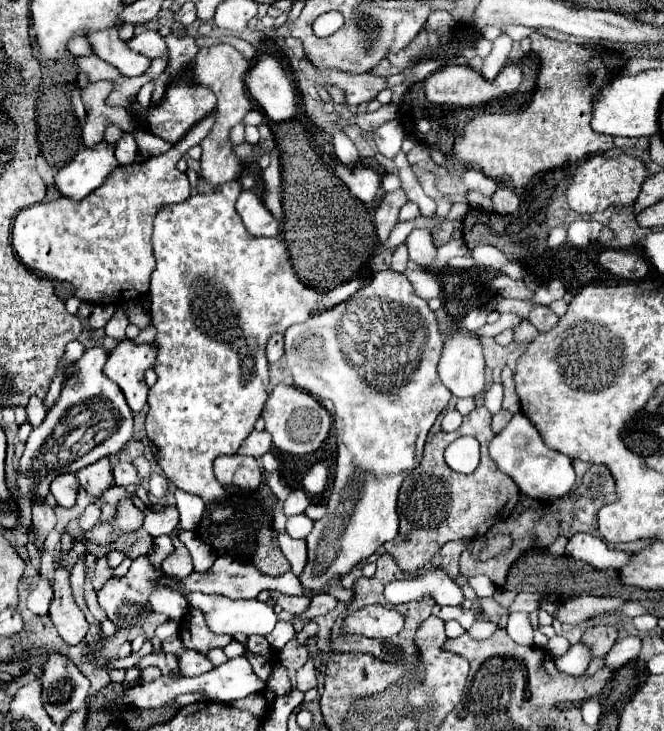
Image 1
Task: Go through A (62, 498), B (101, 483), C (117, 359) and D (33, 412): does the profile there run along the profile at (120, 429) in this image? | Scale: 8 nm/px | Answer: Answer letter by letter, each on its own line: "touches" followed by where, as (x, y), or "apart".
A: touches (56, 477)
B: touches (91, 463)
C: touches (117, 385)
D: touches (43, 419)

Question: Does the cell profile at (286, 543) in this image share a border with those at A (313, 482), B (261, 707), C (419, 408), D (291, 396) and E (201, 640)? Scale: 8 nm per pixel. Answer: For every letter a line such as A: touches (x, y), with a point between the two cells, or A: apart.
A: apart
B: apart
C: touches (306, 557)
D: apart
E: apart

